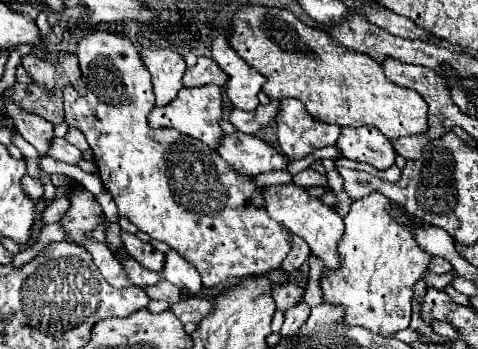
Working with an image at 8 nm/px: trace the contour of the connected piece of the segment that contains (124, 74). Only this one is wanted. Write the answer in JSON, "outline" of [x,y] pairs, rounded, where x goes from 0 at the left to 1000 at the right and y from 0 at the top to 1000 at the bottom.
{"outline":[[[199,92],[165,115],[161,166],[182,269],[165,275],[153,252],[132,264],[136,350],[178,384],[195,430],[207,510],[215,516],[220,544],[232,550],[249,613],[274,630],[291,665],[354,699],[358,716],[374,722],[395,756],[404,756],[421,785],[429,825],[467,819],[496,797],[542,791],[567,768],[584,768],[609,711],[609,688],[596,653],[559,619],[542,556],[546,533],[533,533],[517,504],[483,493],[462,447],[425,407],[391,401],[354,367],[316,372],[308,350],[308,332],[324,304],[316,212],[299,195],[278,120],[249,97]]]}

